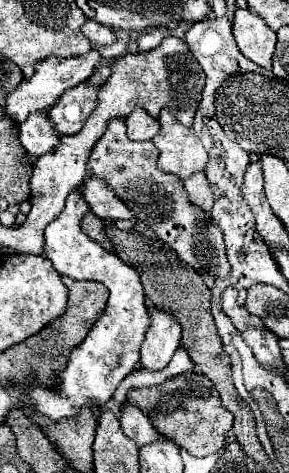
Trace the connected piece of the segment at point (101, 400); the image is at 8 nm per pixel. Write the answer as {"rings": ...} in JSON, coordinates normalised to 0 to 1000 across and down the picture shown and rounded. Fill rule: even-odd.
{"rings":[[[260,397],[232,414],[225,444],[211,448],[211,457],[156,482],[149,541],[183,554],[204,579],[239,584],[253,592],[349,596],[377,613],[377,634],[356,668],[329,681],[294,723],[246,744],[239,770],[211,791],[204,829],[163,825],[163,820],[121,820],[121,854],[135,858],[135,871],[183,888],[239,884],[246,875],[273,871],[280,858],[294,858],[301,850],[322,858],[363,854],[391,837],[412,808],[481,765],[495,710],[516,693],[502,622],[488,613],[474,571],[433,558],[398,533],[356,529],[343,516],[329,516],[315,503],[301,503],[280,490],[280,478],[273,478],[280,457],[301,448],[308,448],[308,436],[287,423],[287,410],[273,406],[273,397]]]}

